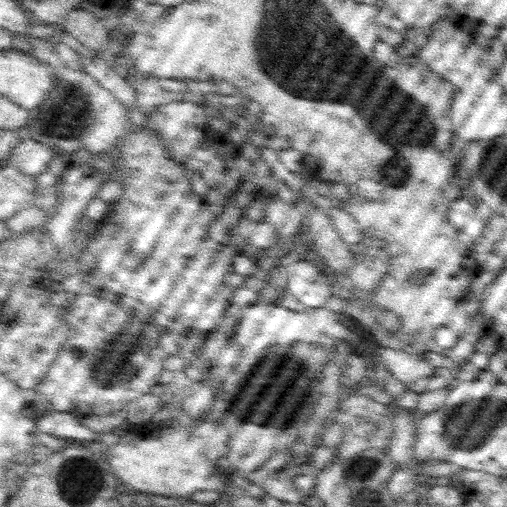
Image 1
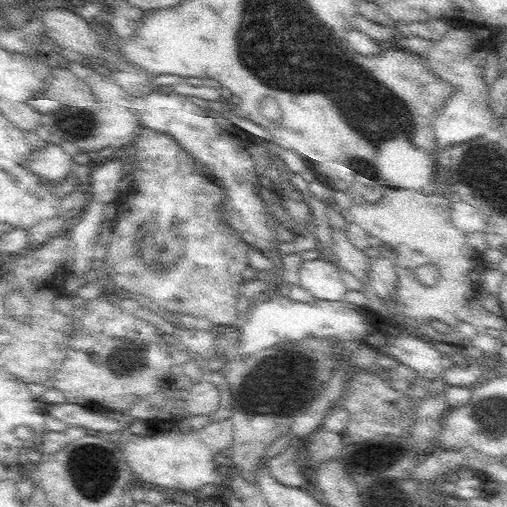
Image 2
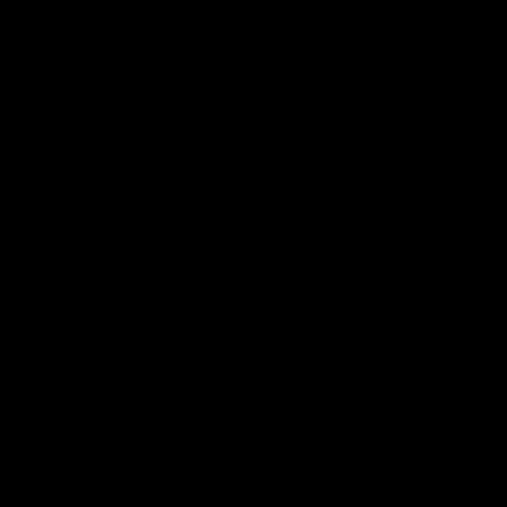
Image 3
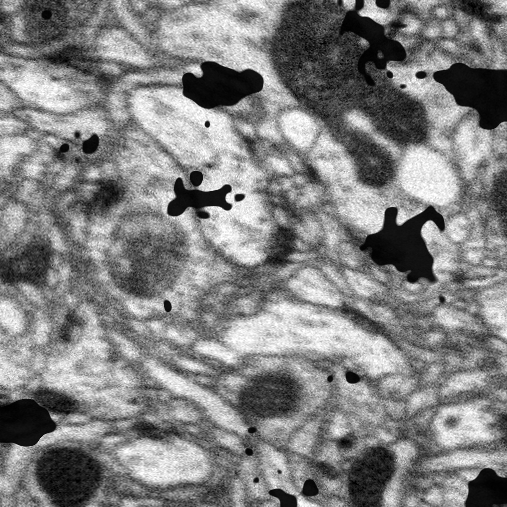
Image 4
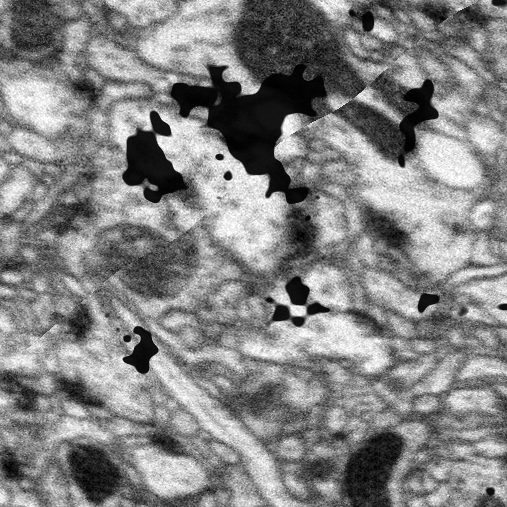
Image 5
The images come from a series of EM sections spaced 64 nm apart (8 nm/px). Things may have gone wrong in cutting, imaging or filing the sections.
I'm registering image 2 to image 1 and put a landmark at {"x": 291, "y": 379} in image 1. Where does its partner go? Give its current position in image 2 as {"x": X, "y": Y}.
{"x": 299, "y": 368}

